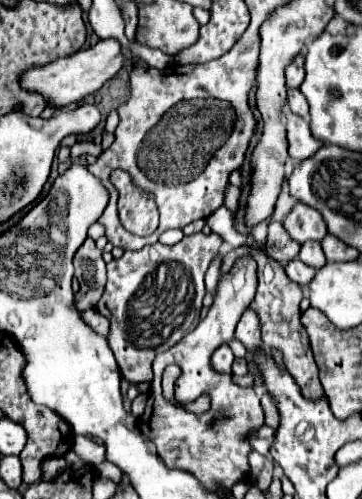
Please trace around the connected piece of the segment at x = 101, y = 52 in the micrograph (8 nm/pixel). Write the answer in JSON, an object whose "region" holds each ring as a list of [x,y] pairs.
{"region":[[[102,39],[94,47],[80,49],[78,53],[72,53],[70,57],[60,57],[56,61],[50,61],[46,65],[30,67],[22,73],[20,85],[26,91],[34,91],[46,99],[46,105],[54,109],[62,109],[66,105],[78,103],[84,97],[96,93],[108,79],[112,79],[118,69],[122,67],[122,51],[120,43],[116,39]]]}

